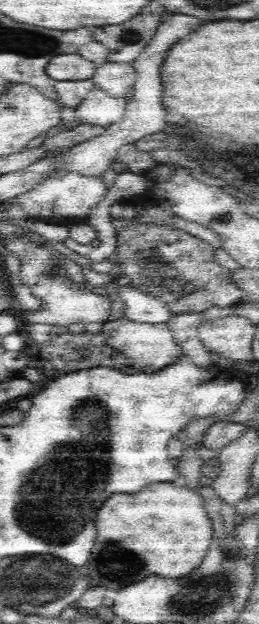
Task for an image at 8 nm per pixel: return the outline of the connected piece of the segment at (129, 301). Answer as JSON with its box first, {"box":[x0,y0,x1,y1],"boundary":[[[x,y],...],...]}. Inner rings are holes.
{"box":[112,280,171,324],"boundary":[[[114,280],[112,285],[120,293],[119,296],[125,305],[123,317],[126,319],[147,324],[162,324],[171,318],[168,306],[161,298],[142,292],[132,285],[119,286]]]}

